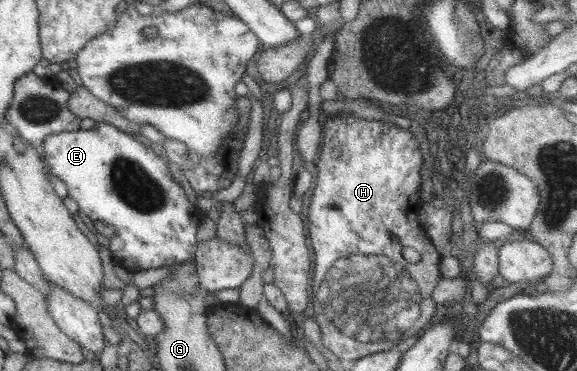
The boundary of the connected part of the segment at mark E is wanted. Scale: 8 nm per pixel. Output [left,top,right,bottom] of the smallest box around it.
[42,122,202,273]

